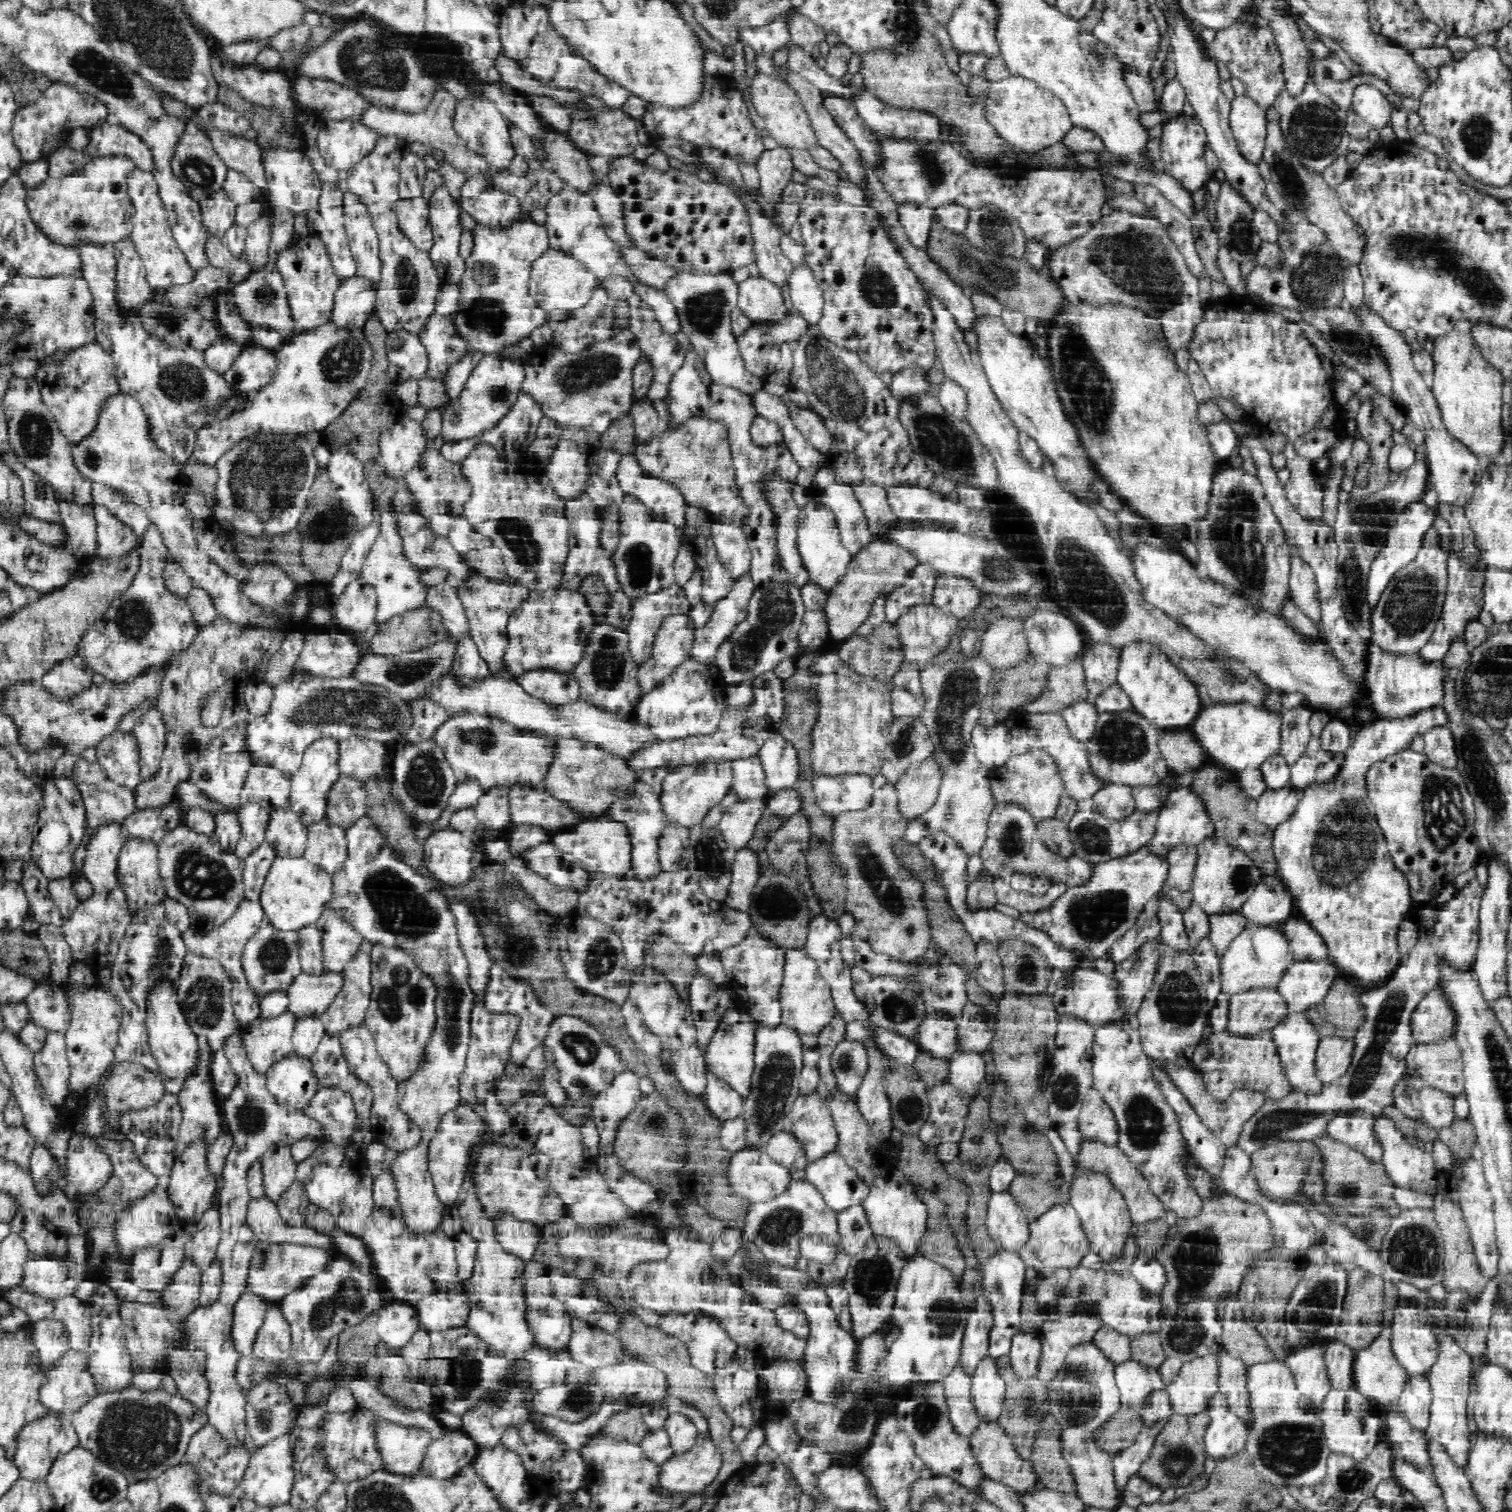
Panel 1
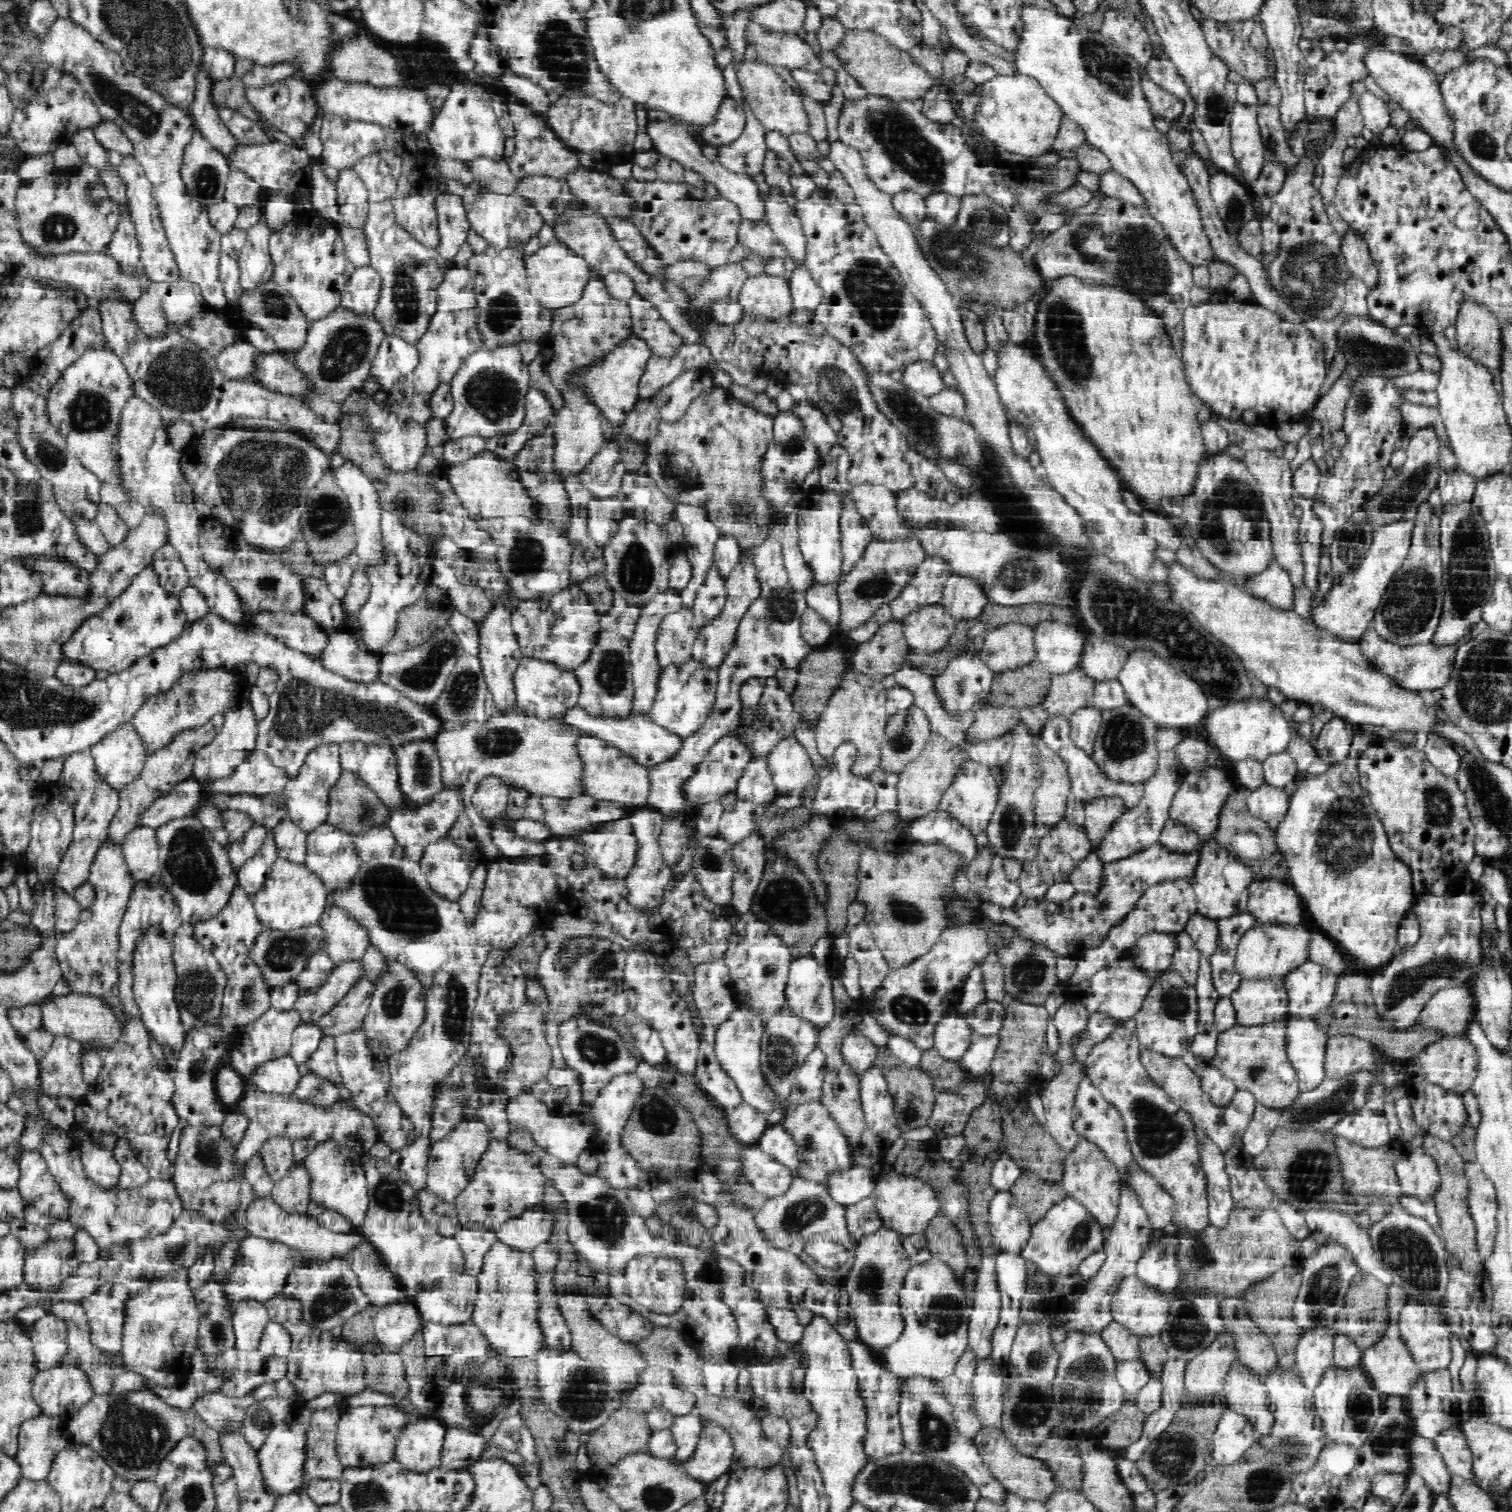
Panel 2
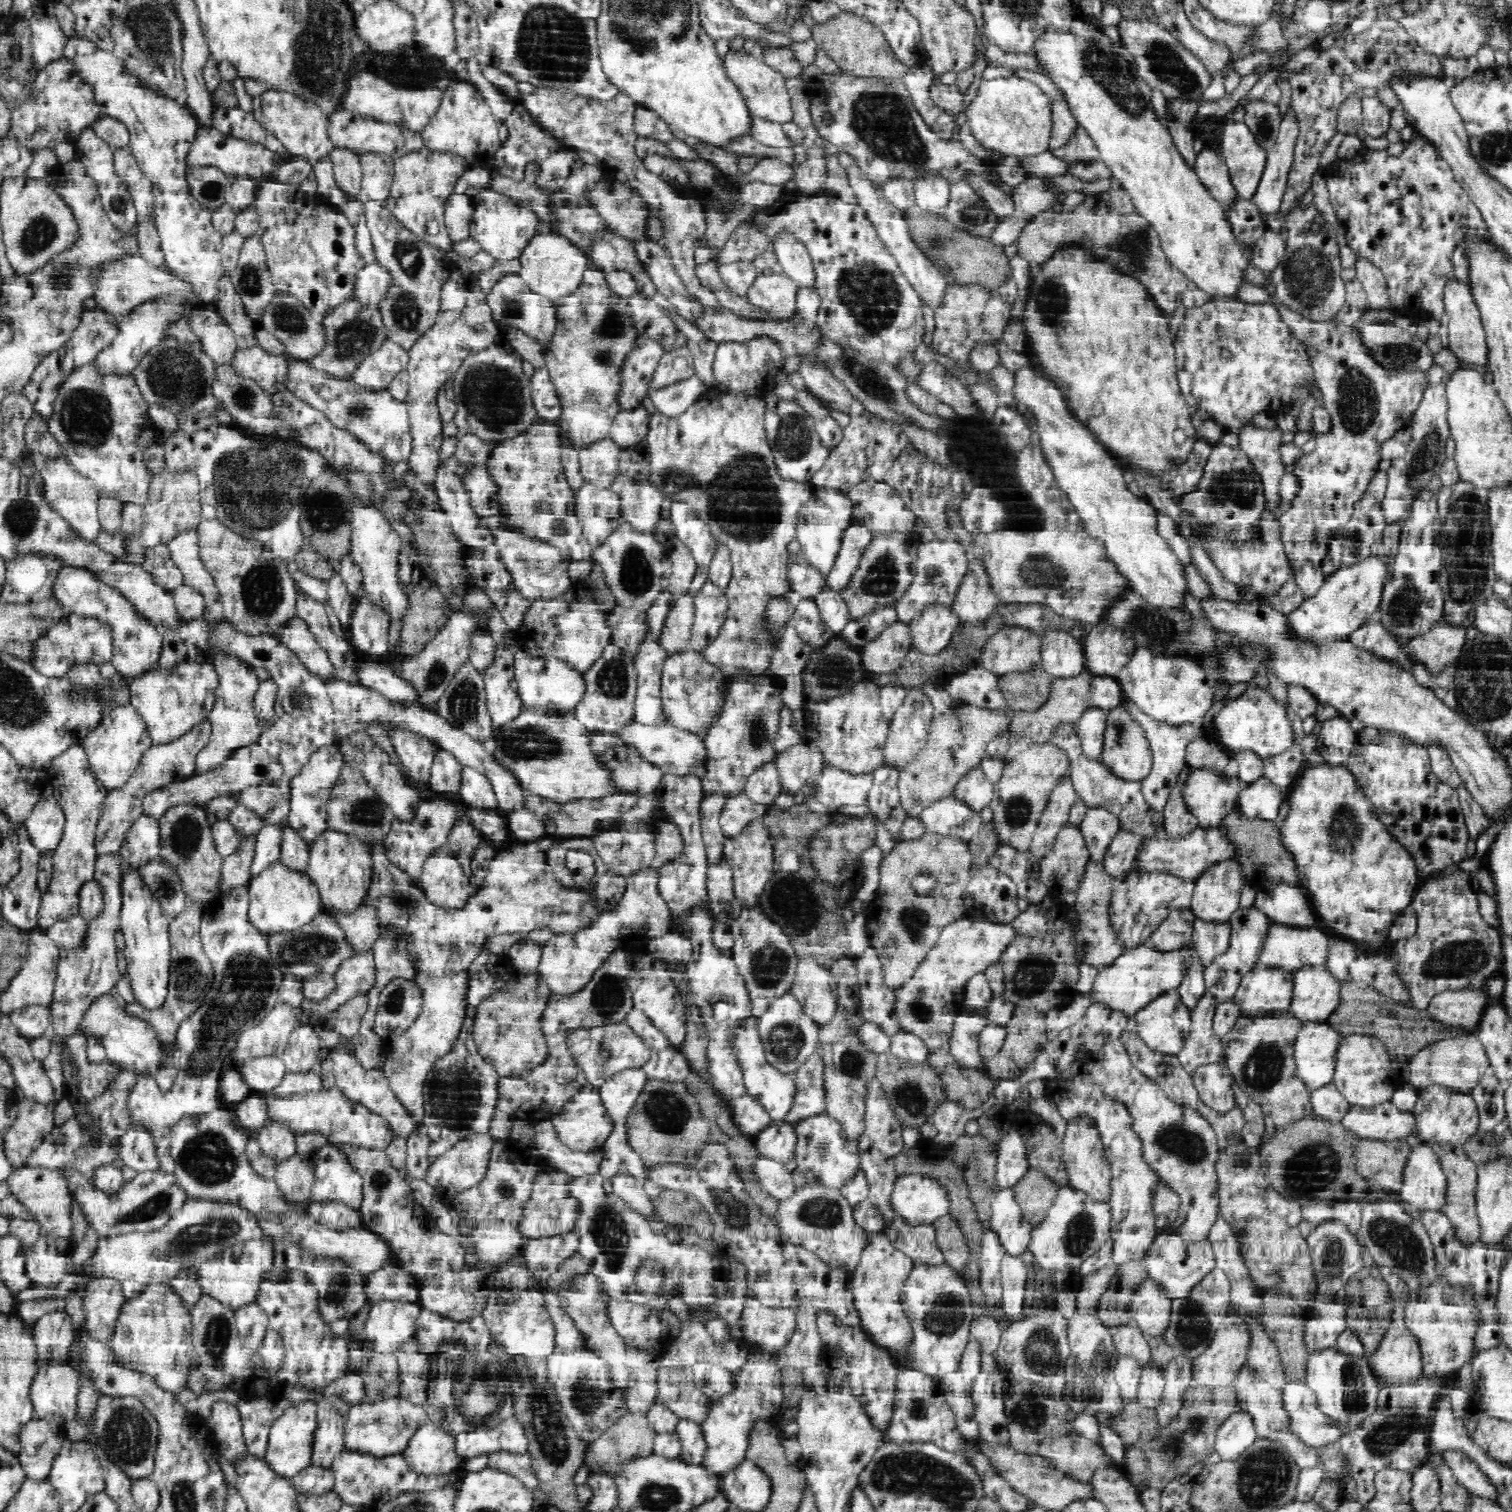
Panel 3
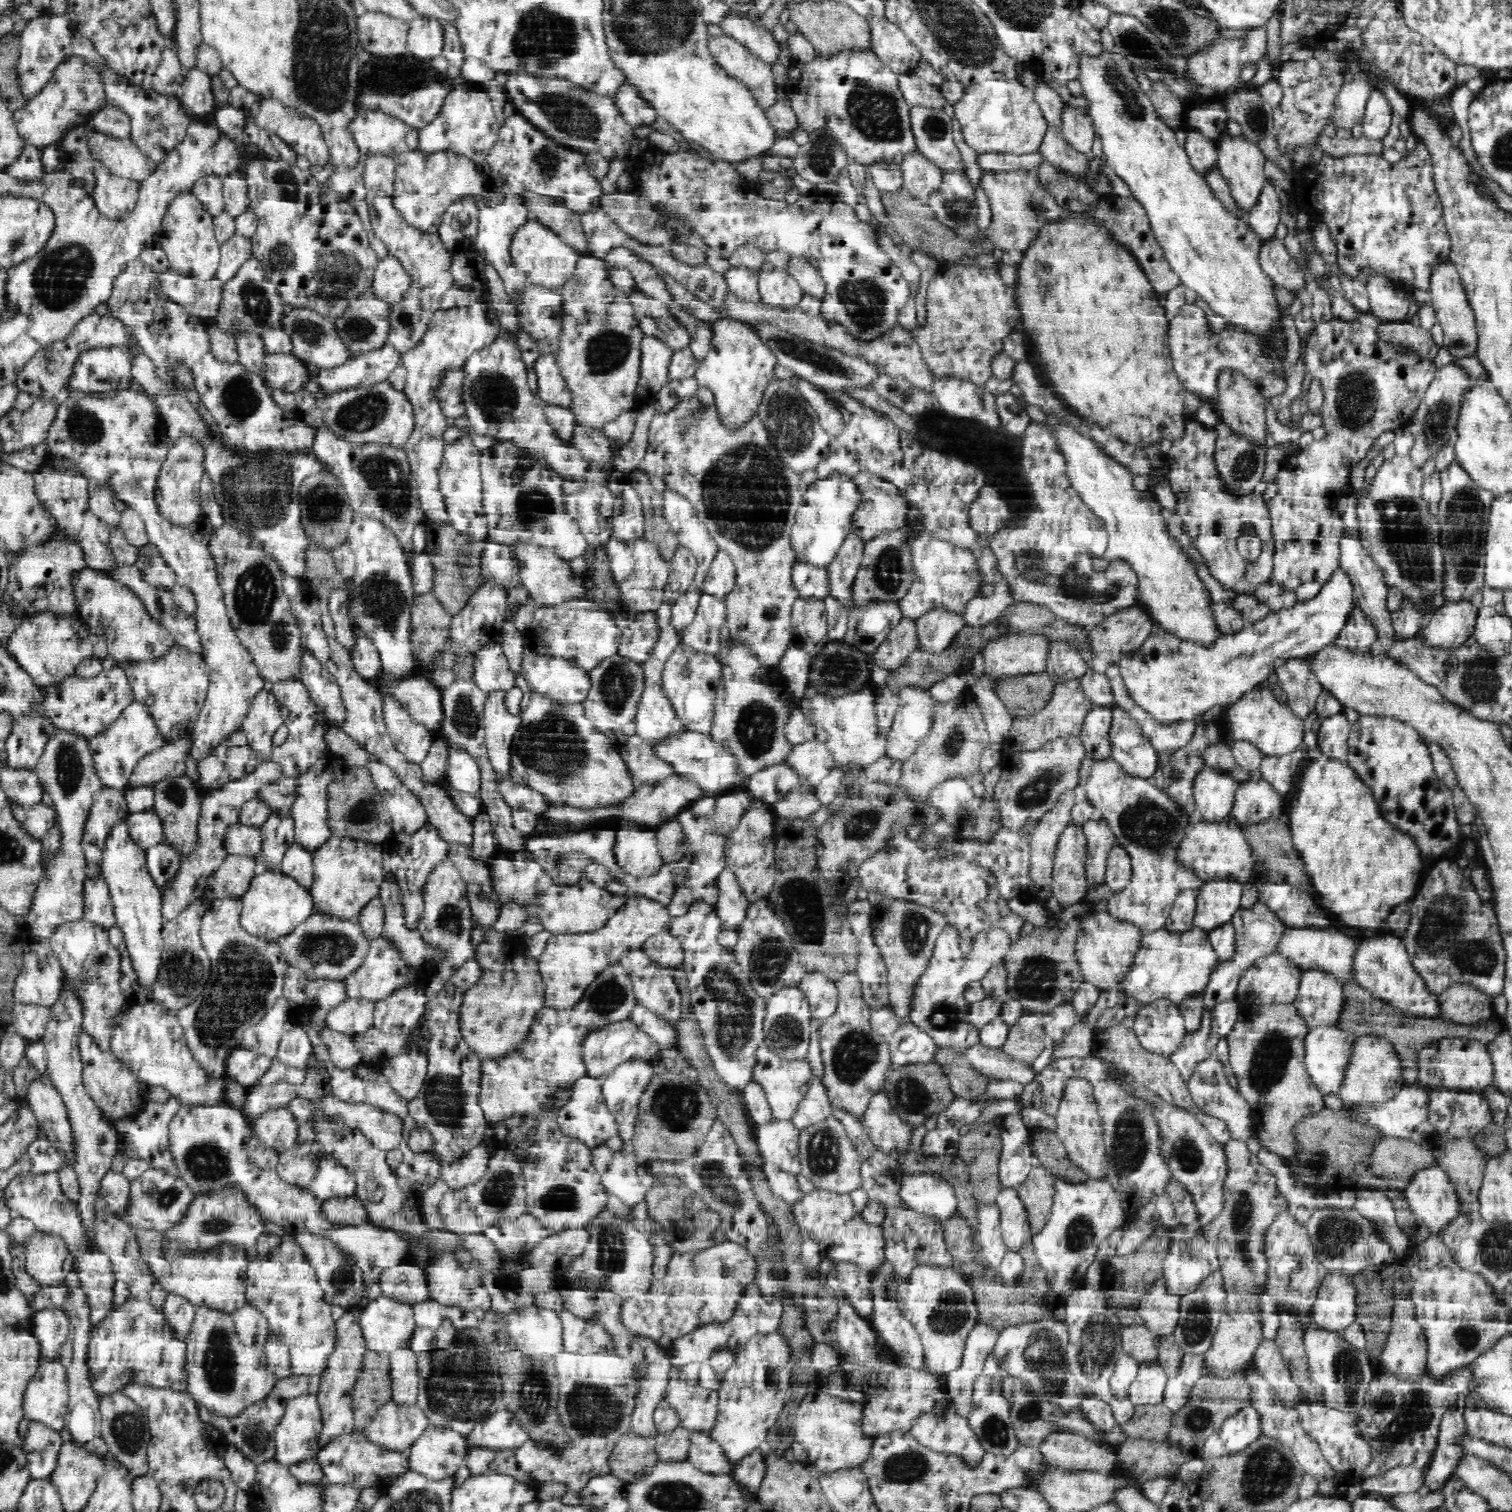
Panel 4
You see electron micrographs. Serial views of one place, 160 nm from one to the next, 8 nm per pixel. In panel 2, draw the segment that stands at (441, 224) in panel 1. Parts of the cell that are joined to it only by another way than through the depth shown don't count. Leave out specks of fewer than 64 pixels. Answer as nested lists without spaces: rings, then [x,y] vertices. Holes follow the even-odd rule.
[[[440,193],[434,201],[439,243],[435,248],[446,261],[455,260],[461,247],[467,244],[471,226],[462,197],[451,193]]]

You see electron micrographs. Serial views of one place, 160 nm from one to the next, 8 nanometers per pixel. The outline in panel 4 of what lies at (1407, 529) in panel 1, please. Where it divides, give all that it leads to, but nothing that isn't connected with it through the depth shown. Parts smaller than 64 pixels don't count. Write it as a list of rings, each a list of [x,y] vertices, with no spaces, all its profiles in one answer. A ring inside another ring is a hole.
[[[1342,566],[1321,586],[1319,593],[1307,600],[1298,602],[1292,608],[1268,613],[1262,620],[1248,623],[1245,627],[1232,635],[1216,637],[1208,646],[1192,643],[1163,631],[1158,636],[1148,637],[1130,658],[1124,658],[1117,666],[1124,684],[1133,698],[1133,701],[1150,713],[1154,720],[1164,725],[1180,721],[1194,721],[1196,716],[1203,715],[1212,706],[1219,704],[1223,708],[1235,703],[1243,694],[1254,689],[1257,684],[1264,682],[1274,674],[1280,666],[1288,660],[1304,659],[1314,652],[1322,650],[1326,645],[1332,644],[1338,634],[1346,628],[1348,618],[1356,606],[1356,593],[1350,575]]]

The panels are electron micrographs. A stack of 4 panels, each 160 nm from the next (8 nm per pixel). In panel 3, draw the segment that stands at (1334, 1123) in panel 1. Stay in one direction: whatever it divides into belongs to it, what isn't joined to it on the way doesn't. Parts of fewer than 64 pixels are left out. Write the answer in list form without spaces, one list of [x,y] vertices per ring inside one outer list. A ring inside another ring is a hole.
[[[1390,1100],[1384,1104],[1370,1107],[1351,1105],[1340,1123],[1356,1139],[1394,1140],[1404,1138],[1408,1140],[1412,1148],[1424,1143],[1415,1128],[1413,1113],[1399,1110]]]

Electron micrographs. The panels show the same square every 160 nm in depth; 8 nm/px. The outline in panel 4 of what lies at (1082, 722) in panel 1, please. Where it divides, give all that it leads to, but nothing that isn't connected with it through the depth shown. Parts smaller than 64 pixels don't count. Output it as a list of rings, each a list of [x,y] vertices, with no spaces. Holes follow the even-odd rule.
[[[1093,706],[1083,720],[1082,732],[1078,738],[1086,752],[1085,756],[1094,760],[1110,759],[1111,707]]]

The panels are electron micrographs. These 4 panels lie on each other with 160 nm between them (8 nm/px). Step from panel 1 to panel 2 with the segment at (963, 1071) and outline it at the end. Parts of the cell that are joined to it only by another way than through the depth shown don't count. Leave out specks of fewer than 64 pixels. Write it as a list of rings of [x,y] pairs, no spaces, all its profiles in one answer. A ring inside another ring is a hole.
[[[997,1034],[994,1036],[971,1035],[966,1052],[959,1058],[959,1067],[970,1078],[989,1073],[989,1068],[998,1046]]]

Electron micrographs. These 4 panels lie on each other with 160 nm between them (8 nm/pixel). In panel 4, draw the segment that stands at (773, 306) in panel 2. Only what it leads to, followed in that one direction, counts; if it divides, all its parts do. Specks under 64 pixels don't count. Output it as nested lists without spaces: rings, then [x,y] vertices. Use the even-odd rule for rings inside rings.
[[[784,269],[762,271],[758,278],[758,295],[760,301],[767,305],[774,305],[782,309],[797,308],[803,296],[796,280]]]

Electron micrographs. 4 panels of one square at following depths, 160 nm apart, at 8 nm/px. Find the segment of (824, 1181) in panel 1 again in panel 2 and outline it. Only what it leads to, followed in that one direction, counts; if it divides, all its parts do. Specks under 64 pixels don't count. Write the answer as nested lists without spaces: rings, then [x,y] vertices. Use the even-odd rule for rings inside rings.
[[[854,1165],[852,1168],[838,1167],[831,1170],[825,1184],[827,1193],[836,1205],[846,1208],[870,1197],[875,1187],[875,1179],[870,1170]]]

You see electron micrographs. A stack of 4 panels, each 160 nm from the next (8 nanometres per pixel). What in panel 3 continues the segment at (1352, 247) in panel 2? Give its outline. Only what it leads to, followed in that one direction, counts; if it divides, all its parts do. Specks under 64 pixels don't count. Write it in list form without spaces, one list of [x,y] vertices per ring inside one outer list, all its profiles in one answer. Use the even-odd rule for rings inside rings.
[[[1357,256],[1356,279],[1362,283],[1367,295],[1368,306],[1374,310],[1389,310],[1388,288],[1385,277],[1378,266],[1364,256]]]

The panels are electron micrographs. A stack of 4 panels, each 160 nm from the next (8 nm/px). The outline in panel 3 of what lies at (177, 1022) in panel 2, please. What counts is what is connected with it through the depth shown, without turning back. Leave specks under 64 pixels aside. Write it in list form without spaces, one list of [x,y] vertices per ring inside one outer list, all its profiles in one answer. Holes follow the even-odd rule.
[[[127,864],[120,914],[120,929],[124,933],[124,960],[127,961],[127,973],[135,1001],[146,1010],[163,1010],[168,998],[172,962],[170,919],[162,914],[157,898],[143,885],[138,870],[130,869]]]

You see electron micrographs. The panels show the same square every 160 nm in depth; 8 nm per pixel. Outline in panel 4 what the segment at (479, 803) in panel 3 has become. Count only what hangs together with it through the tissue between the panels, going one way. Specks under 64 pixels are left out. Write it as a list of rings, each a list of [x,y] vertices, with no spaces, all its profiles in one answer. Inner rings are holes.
[[[450,745],[449,764],[450,769],[446,773],[447,784],[458,793],[477,797],[482,789],[482,774],[475,758],[465,749]]]

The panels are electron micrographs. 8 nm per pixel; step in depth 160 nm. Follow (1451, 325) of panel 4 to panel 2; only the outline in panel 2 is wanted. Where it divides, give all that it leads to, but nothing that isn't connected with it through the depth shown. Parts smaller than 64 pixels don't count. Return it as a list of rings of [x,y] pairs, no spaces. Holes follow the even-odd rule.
[[[1464,301],[1456,322],[1456,340],[1460,349],[1489,370],[1502,371],[1504,324],[1478,302]]]

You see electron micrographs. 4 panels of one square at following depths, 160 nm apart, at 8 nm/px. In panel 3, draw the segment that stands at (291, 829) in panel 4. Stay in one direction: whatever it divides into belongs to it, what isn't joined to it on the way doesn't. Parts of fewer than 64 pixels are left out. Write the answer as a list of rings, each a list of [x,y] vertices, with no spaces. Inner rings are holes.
[[[265,824],[258,832],[256,850],[250,864],[250,880],[261,876],[274,862],[280,860],[281,824]]]

